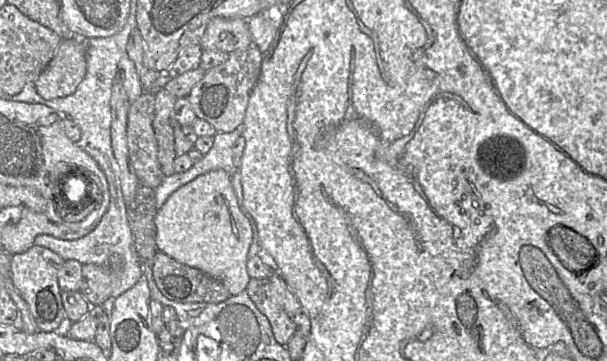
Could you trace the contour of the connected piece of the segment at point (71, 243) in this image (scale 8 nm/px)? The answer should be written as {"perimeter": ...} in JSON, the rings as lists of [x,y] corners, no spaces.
{"perimeter":[[[109,171],[110,202],[106,211],[101,216],[95,228],[82,238],[76,240],[62,240],[51,235],[40,234],[34,240],[34,245],[48,248],[57,253],[64,261],[77,260],[81,264],[104,265],[112,255],[118,255],[121,259],[122,268],[114,275],[114,286],[111,297],[117,298],[132,288],[142,277],[142,262],[135,249],[131,229],[128,224],[125,202],[120,202],[114,183],[114,175]]]}

